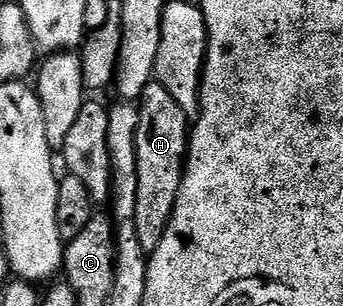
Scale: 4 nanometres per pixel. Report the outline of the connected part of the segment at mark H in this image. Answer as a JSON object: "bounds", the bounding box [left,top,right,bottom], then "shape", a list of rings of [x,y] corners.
{"bounds":[135,81,189,256],"shape":[[[152,81],[137,102],[139,127],[137,128],[137,208],[135,209],[135,241],[140,251],[149,256],[161,244],[165,228],[171,219],[173,204],[181,188],[183,167],[187,164],[189,119],[185,112],[165,92],[160,82]]]}

